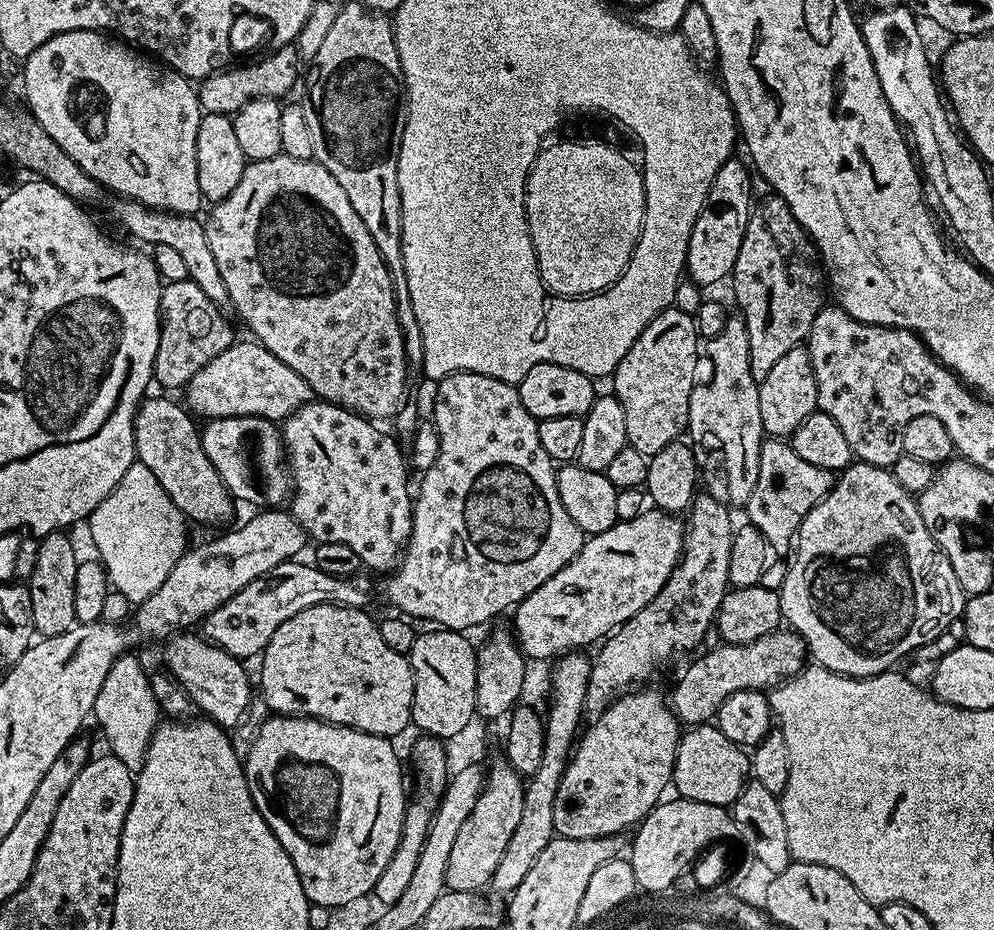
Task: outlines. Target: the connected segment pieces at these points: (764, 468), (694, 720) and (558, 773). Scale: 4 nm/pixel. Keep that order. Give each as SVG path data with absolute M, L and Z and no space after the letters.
M765 439L760 445L758 482L754 482L754 494L750 494L746 505L747 523L762 530L762 536L766 538L773 553L784 552L788 547L791 549L806 514L810 514L810 510L814 510L814 506L822 502L822 498L826 498L833 483L833 472L818 466L810 466L810 462L798 458L787 439Z
M777 630L749 644L721 643L700 656L680 677L670 692L670 707L684 726L709 723L730 694L738 690L771 690L804 671L810 660L808 644L791 630Z
M573 650L559 657L551 668L552 697L548 700L548 712L543 713L542 762L538 762L538 770L534 775L527 777L522 798L522 818L518 821L518 827L510 837L510 843L506 846L502 859L492 875L491 887L504 894L511 894L519 886L522 878L526 878L530 866L534 866L538 854L542 854L542 850L546 850L546 846L554 839L554 798L558 794L562 774L578 743L578 733L581 731L580 719L585 719L586 716L584 703L590 682L592 660Z

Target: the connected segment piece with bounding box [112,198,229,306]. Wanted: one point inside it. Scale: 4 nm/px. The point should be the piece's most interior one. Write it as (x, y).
(152, 226)

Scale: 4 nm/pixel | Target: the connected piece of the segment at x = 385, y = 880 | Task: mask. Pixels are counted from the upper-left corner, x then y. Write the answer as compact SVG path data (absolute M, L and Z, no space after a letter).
M417 735L412 744L412 768L416 771L416 789L411 789L410 799L404 806L404 821L402 822L402 838L398 842L398 850L394 850L394 858L382 870L382 878L378 878L374 892L386 904L398 902L406 886L410 886L410 878L418 867L418 854L422 854L422 846L426 842L426 834L430 830L430 822L440 805L444 788L448 784L450 767L448 756L444 753L443 739L435 736Z

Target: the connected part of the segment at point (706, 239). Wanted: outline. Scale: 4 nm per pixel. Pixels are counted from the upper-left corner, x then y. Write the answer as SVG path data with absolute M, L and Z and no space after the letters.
M733 158L724 163L722 170L718 170L716 181L706 194L704 209L698 214L698 222L694 222L694 230L690 230L690 246L684 263L686 276L704 288L719 280L727 281L734 270L734 262L738 262L738 250L742 250L742 238L754 207L753 173L745 164L739 158Z

